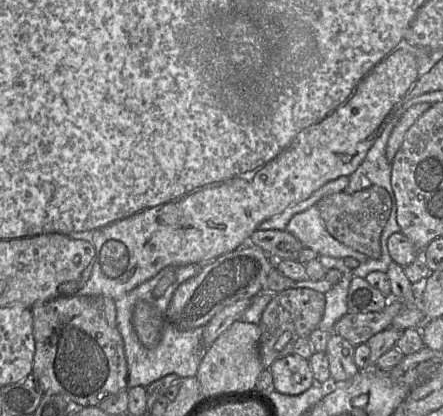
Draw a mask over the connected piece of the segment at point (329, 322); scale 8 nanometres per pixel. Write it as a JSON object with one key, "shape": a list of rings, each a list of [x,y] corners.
{"shape":[[[351,272],[342,273],[339,281],[326,292],[325,310],[318,328],[323,331],[331,331],[335,323],[348,313],[347,296],[349,285],[353,278]]]}

